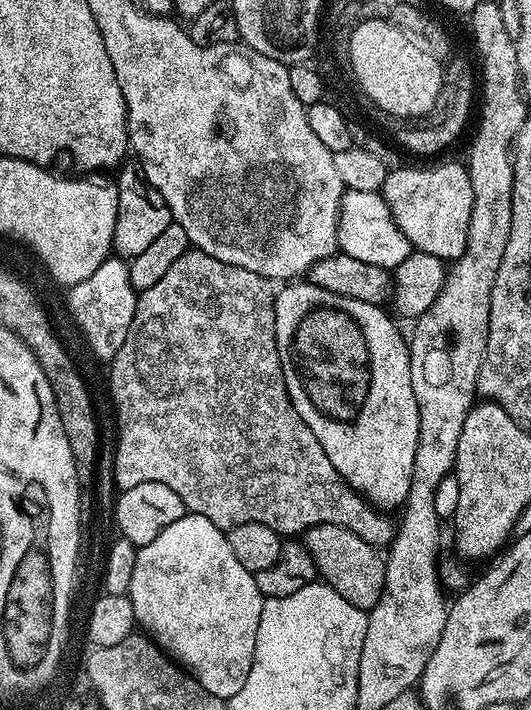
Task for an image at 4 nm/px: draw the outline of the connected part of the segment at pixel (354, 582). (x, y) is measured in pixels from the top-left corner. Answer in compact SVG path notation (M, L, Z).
M329 524L314 526L302 533L302 543L314 558L317 577L338 594L342 594L342 598L346 598L350 606L370 610L378 602L378 598L382 598L385 557L371 544L358 538L354 530Z

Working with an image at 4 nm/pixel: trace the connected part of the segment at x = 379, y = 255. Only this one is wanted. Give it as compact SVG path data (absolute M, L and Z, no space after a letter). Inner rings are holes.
M347 190L340 199L340 218L338 224L339 251L350 258L373 263L375 266L395 270L408 256L410 245L406 234L396 225L388 204L380 192L366 190Z

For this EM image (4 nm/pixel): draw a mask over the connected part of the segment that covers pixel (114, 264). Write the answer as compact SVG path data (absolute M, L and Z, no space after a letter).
M110 256L104 260L102 266L90 274L82 282L69 287L68 310L75 324L82 330L84 338L91 352L104 362L110 362L116 356L118 350L122 348L122 343L129 334L130 324L134 318L134 310L137 308L137 289L135 289L129 278L129 265L119 257Z

